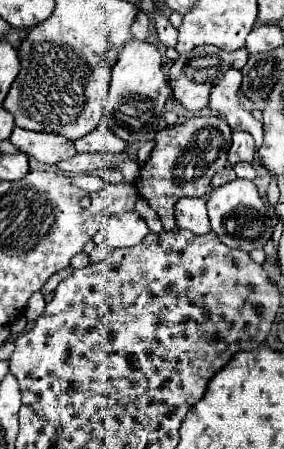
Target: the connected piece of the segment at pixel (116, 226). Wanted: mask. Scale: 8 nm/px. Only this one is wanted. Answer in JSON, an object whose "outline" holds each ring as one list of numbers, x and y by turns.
{"outline":[[136,211,112,215,106,221,106,243,112,249,116,249,116,247,134,247,146,237,148,231,150,229,148,229,146,221]]}

